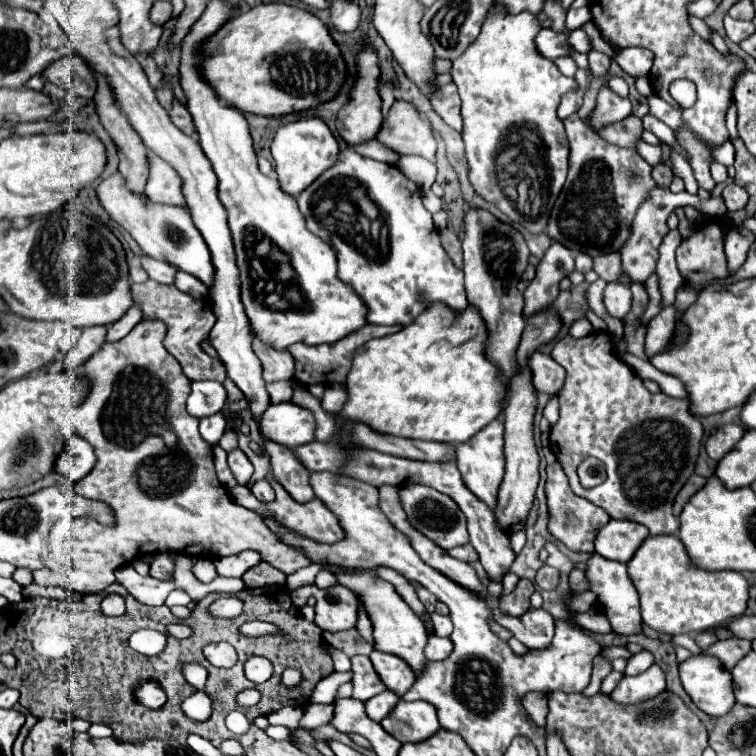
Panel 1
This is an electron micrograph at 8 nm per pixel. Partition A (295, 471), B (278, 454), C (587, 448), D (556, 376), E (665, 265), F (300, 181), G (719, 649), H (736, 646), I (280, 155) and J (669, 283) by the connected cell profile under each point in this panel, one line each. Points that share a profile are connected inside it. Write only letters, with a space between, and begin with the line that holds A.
A B
C
D
E J
F I
G H

